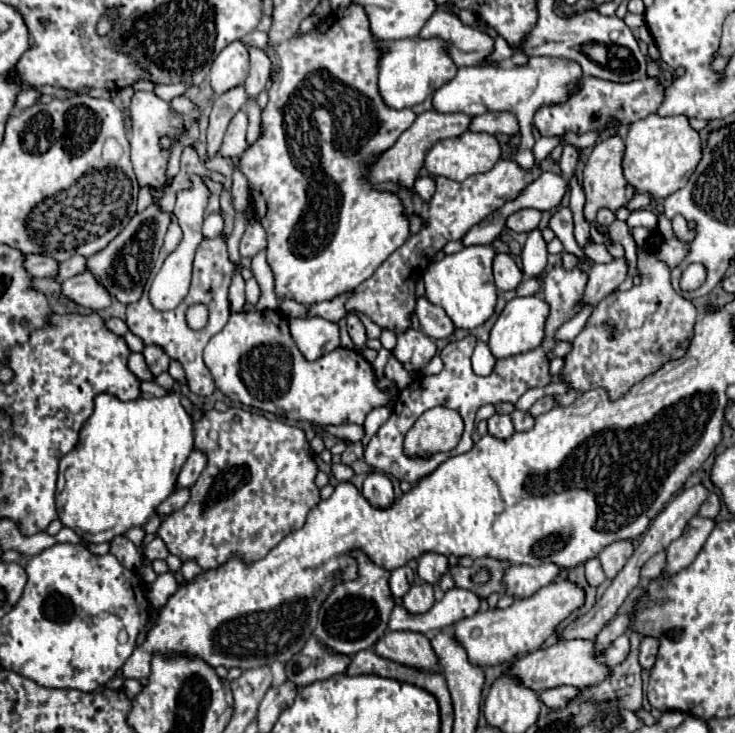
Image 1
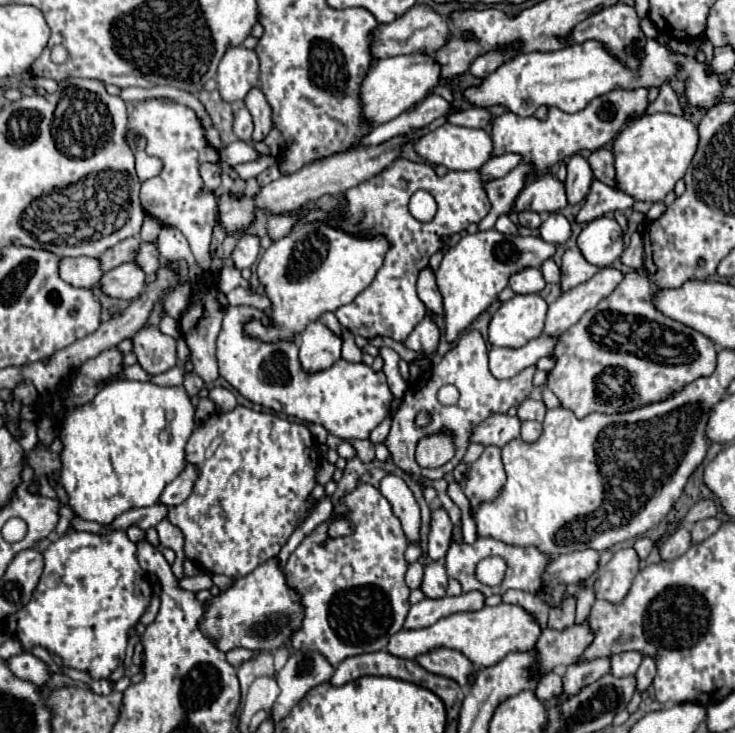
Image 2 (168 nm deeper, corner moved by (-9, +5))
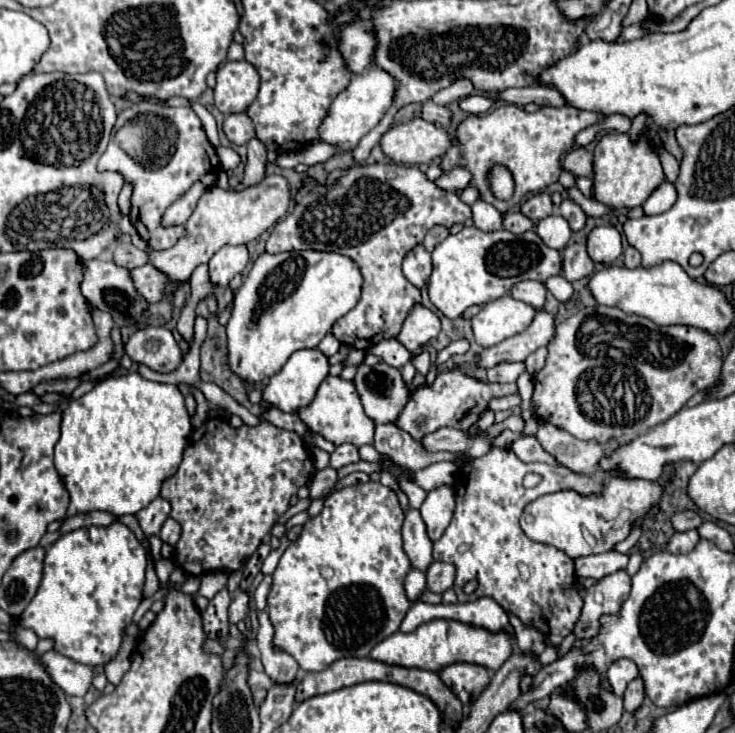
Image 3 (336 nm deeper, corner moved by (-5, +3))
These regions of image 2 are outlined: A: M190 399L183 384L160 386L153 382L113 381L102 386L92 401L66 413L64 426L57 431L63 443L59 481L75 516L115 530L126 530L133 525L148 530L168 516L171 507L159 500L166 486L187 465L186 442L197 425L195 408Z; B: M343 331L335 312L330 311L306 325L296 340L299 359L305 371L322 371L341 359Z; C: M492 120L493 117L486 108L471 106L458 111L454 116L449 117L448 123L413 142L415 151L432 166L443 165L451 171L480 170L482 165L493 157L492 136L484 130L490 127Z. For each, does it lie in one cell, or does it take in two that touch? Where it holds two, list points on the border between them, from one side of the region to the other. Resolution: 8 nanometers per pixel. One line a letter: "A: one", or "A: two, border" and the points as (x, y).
A: two, border (158, 502), (147, 506), (130, 508), (107, 526)
B: two, border (319, 321), (330, 329), (341, 336)
C: two, border (449, 122), (466, 126), (483, 129)

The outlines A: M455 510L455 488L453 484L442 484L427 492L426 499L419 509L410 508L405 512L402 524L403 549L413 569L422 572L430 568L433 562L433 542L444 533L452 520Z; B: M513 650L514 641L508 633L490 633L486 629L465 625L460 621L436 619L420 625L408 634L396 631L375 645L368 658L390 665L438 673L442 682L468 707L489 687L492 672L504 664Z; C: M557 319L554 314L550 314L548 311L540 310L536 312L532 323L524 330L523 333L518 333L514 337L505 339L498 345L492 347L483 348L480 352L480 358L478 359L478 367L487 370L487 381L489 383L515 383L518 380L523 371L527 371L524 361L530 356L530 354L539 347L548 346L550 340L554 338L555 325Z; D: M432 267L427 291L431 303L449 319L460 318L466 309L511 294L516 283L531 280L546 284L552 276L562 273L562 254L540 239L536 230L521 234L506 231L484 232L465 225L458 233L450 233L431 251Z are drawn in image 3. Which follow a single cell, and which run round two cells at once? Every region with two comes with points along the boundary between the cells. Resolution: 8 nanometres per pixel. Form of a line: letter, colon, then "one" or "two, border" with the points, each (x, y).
A: two, border (419, 509), (427, 534), (433, 541)
B: two, border (437, 672), (454, 662), (481, 664), (491, 672)
C: two, border (523, 362), (504, 361), (487, 370)
D: one

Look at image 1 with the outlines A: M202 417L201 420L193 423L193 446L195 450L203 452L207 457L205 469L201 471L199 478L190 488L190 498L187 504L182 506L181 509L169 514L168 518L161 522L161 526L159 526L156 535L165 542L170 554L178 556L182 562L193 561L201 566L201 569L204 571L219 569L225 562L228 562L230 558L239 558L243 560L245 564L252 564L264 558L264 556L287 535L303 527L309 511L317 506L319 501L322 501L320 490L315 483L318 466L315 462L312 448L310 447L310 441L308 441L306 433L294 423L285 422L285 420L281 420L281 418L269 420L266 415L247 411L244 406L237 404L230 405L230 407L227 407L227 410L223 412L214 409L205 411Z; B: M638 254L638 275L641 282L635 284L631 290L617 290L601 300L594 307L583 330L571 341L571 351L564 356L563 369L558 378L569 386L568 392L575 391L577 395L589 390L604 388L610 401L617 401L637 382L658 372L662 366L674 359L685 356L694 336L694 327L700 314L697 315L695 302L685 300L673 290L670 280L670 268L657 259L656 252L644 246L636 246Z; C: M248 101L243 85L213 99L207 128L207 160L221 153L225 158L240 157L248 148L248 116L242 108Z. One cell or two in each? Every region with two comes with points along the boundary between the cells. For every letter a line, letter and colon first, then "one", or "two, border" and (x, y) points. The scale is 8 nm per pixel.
A: one
B: one
C: two, border (241, 108), (228, 122), (219, 148), (220, 151)

